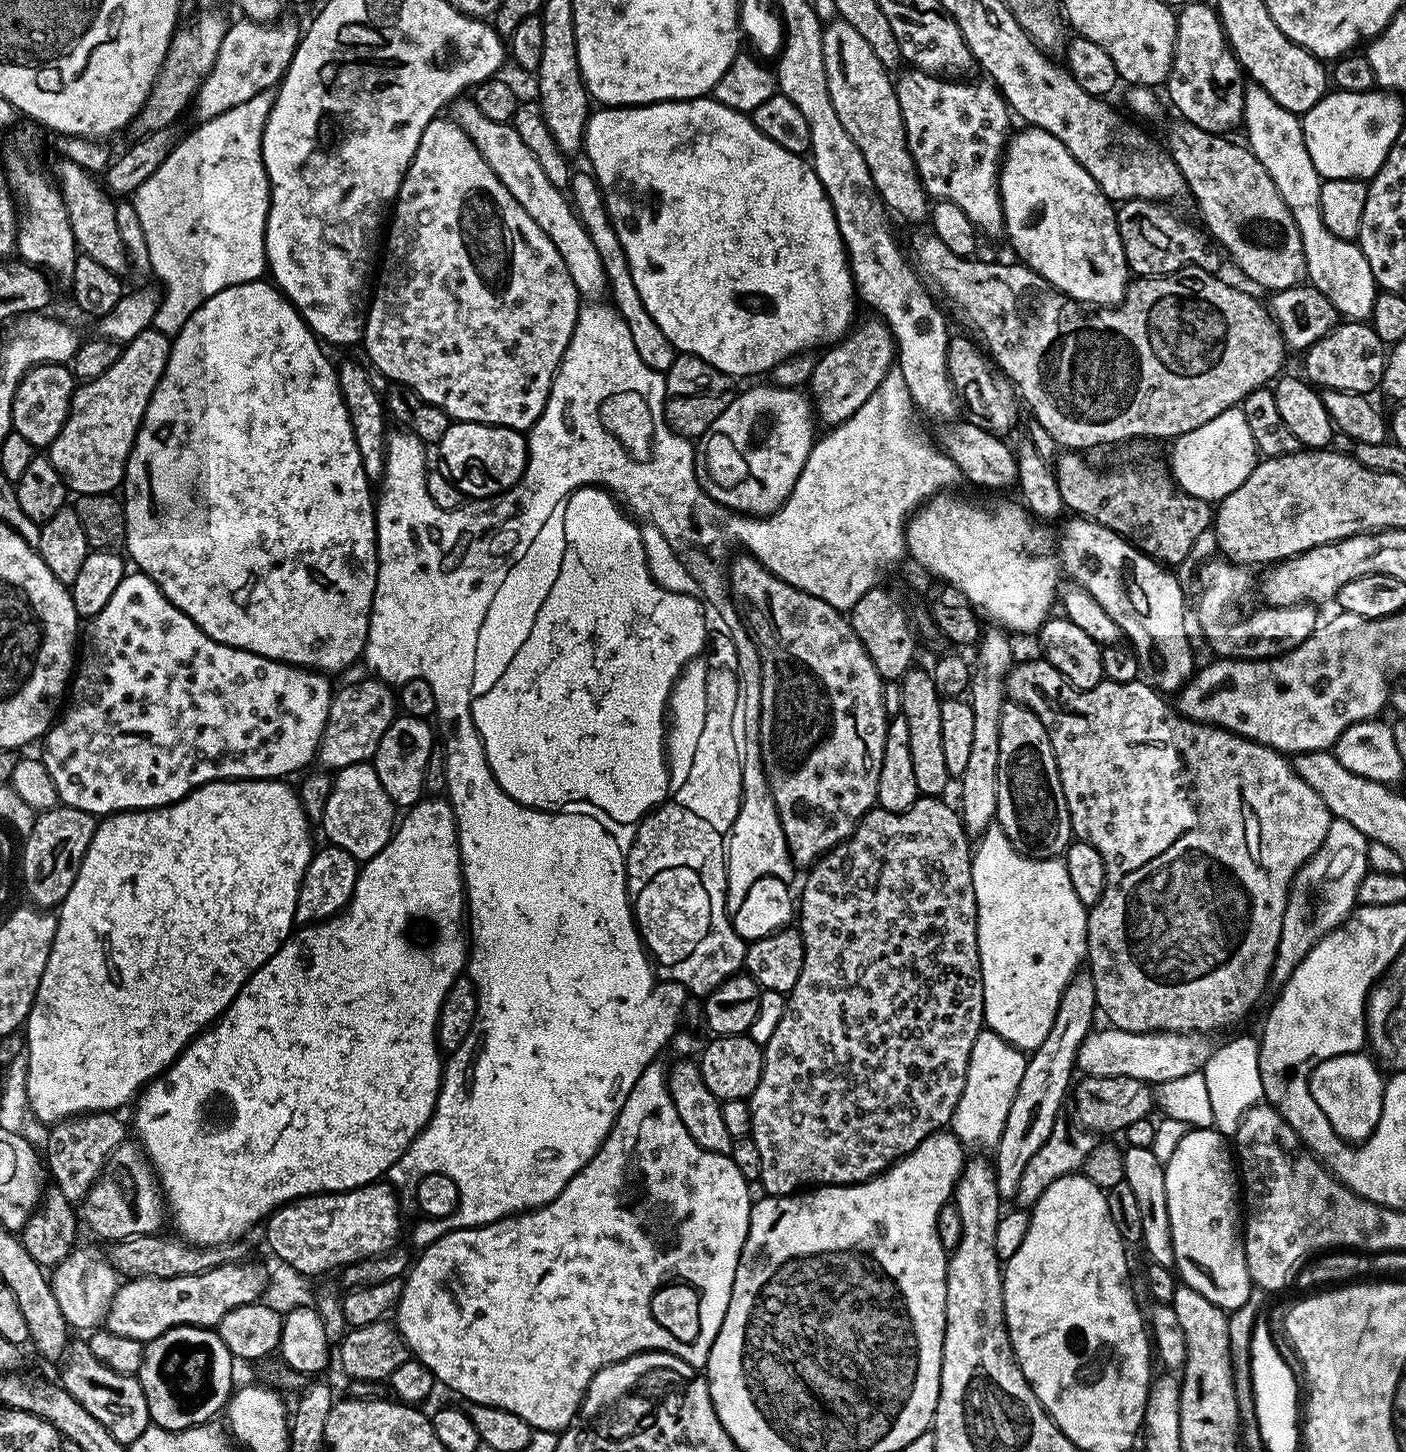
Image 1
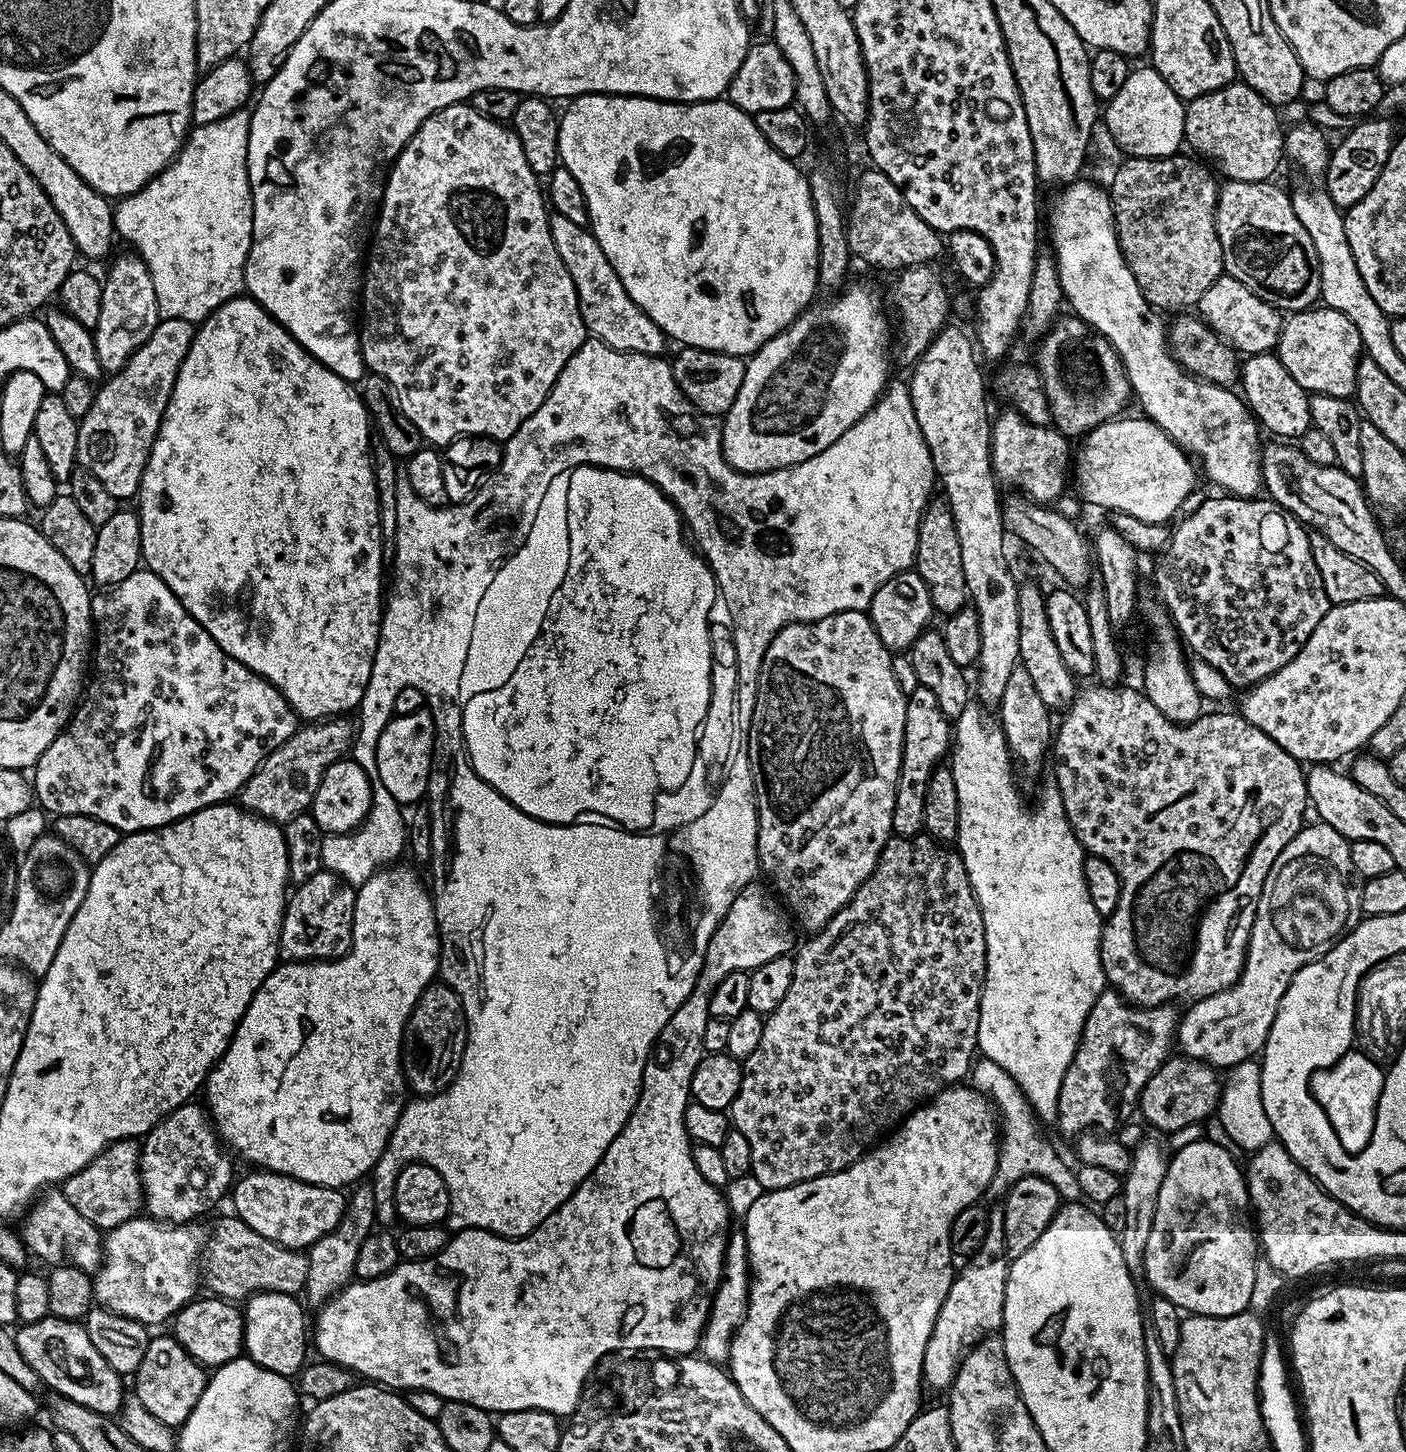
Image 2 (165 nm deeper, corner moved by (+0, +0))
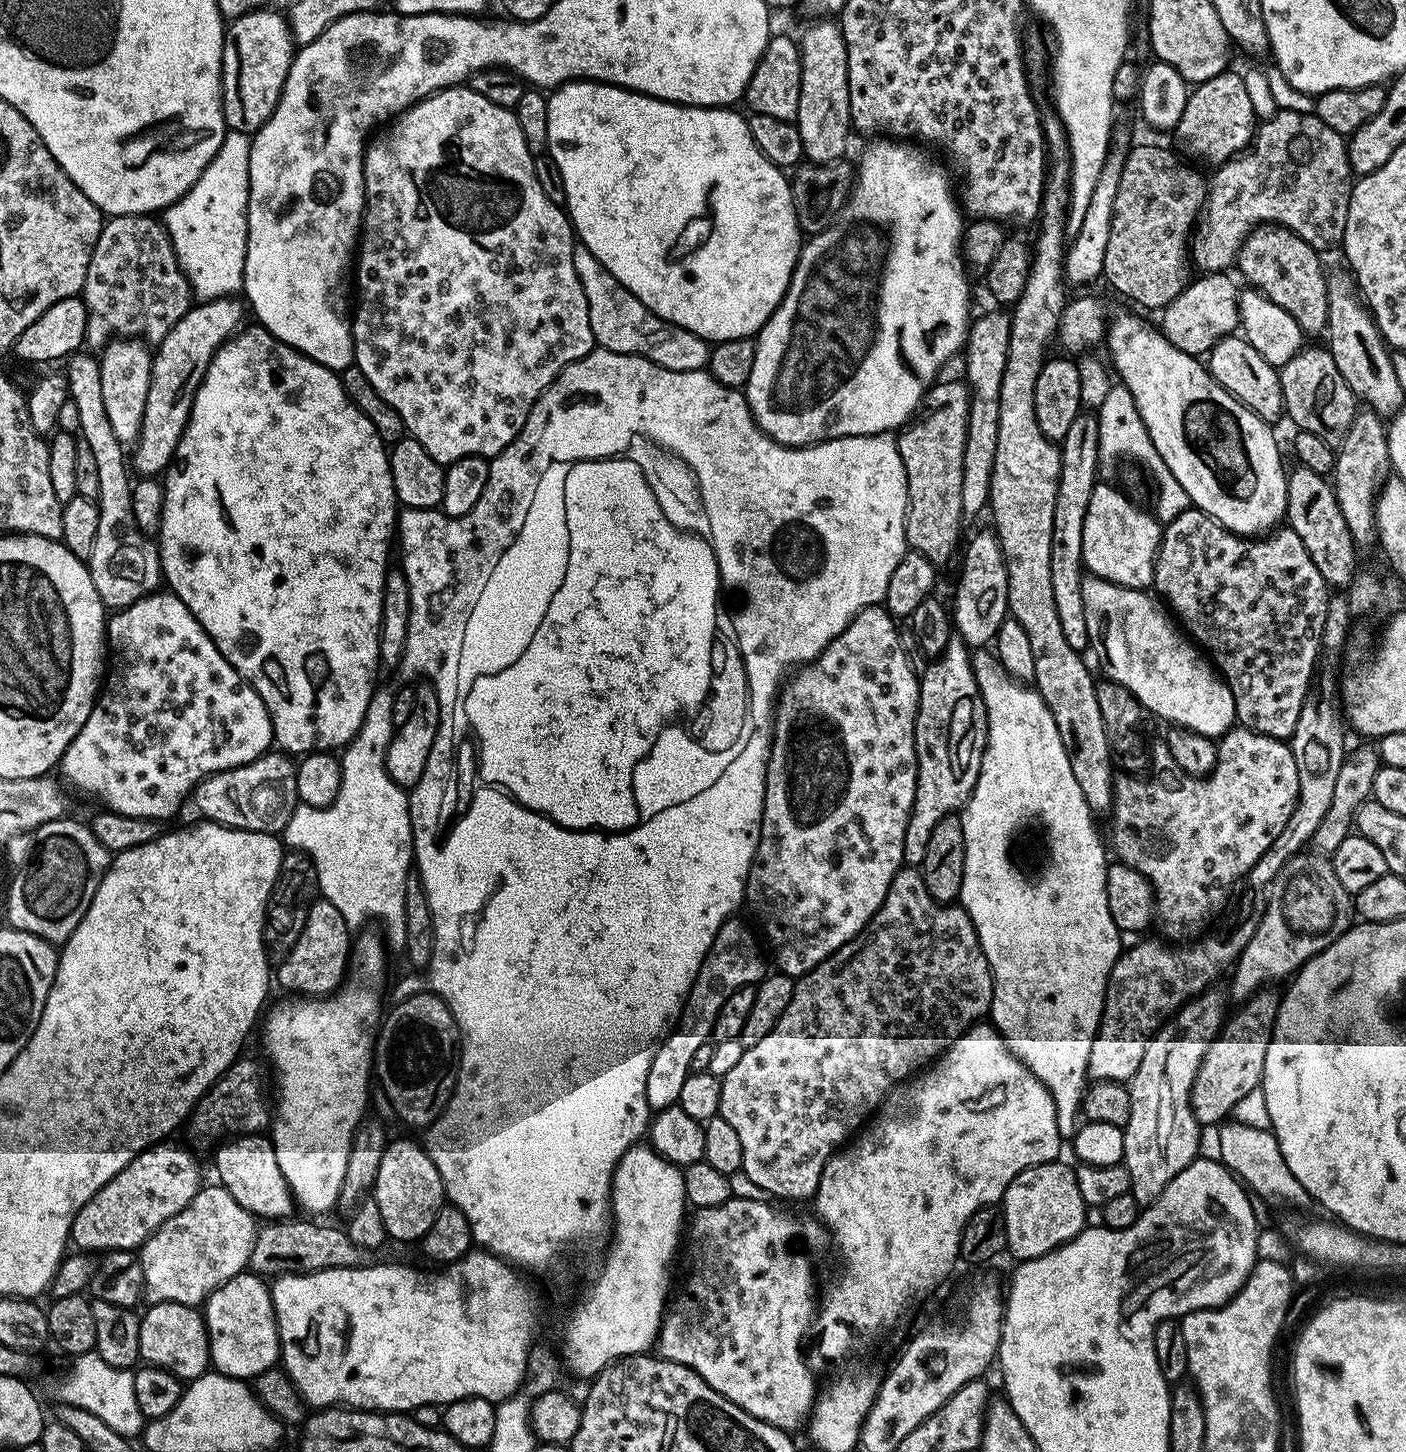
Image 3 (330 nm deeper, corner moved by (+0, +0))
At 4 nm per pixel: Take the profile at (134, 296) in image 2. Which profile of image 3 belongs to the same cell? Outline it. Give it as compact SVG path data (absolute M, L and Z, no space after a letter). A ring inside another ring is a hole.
M139 338L111 340L98 356L102 374L102 402L106 405L106 418L110 418L110 426L118 442L125 446L135 445L140 438L140 427L144 421L146 398L152 377L152 358L153 353L149 345Z

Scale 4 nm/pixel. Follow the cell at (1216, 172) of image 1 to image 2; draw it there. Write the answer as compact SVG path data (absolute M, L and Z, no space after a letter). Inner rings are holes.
M1228 180L1221 183L1216 193L1216 229L1218 242L1222 242L1225 273L1262 296L1281 313L1303 312L1321 299L1318 250L1314 250L1310 234L1306 234L1302 222L1298 222L1294 214L1291 195L1287 191L1284 193L1276 182Z

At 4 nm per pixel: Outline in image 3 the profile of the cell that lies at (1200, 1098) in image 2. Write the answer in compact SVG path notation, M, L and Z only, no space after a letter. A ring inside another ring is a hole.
M1271 987L1261 988L1239 1005L1236 1013L1227 1017L1217 1037L1208 1045L1198 1066L1192 1087L1192 1109L1200 1125L1222 1125L1233 1115L1236 1105L1255 1088L1261 1087L1266 1066L1266 1050L1276 1029L1276 1019L1282 999Z

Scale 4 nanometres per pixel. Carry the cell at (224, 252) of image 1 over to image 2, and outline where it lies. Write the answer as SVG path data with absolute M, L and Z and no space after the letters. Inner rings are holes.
M241 110L222 118L218 122L201 124L191 129L190 135L184 142L183 148L172 163L168 164L149 184L139 188L132 196L125 196L114 208L114 232L117 237L131 246L137 256L141 256L150 270L150 278L154 278L154 294L158 298L161 317L170 320L185 320L192 325L199 325L218 306L222 306L228 300L241 295L244 287L244 267L250 254L252 245L252 191L248 181L248 139L250 138L251 115Z

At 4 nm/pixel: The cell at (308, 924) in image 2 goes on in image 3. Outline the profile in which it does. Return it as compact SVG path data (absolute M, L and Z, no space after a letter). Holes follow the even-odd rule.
M317 898L310 906L310 914L306 914L306 926L302 926L302 934L298 934L294 950L275 969L275 983L277 980L288 991L285 993L300 998L330 996L345 983L353 947L354 936L342 910L338 910L338 906L334 906L329 900Z

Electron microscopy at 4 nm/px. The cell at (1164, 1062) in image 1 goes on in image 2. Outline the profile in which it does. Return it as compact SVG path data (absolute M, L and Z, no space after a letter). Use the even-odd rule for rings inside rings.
M1315 823L1301 827L1300 833L1286 845L1282 854L1278 854L1262 886L1254 926L1248 939L1248 953L1239 980L1218 994L1189 1003L1188 1013L1185 1011L1181 1015L1175 1043L1188 1059L1200 1060L1217 1070L1229 1070L1244 1060L1259 1057L1264 1051L1270 1026L1274 1026L1282 994L1286 994L1293 974L1302 970L1302 966L1306 966L1311 960L1318 960L1327 954L1345 932L1360 923L1360 889L1358 877L1352 870L1352 845L1329 824Z

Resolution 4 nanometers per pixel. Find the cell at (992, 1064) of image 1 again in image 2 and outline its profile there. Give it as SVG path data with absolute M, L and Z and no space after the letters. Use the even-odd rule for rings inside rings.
M980 1058L975 1061L970 1070L970 1082L976 1091L983 1093L993 1101L993 1105L998 1109L1001 1116L998 1144L1000 1149L999 1162L995 1166L994 1178L990 1180L983 1199L985 1201L996 1199L999 1201L1022 1178L1038 1176L1044 1181L1050 1182L1058 1190L1065 1203L1081 1203L1083 1196L1075 1169L1072 1166L1069 1167L1053 1144L1044 1138L1040 1132L1041 1125L1032 1110L1032 1105L1025 1098L1024 1092L1018 1084L1014 1082L1014 1078L996 1062Z

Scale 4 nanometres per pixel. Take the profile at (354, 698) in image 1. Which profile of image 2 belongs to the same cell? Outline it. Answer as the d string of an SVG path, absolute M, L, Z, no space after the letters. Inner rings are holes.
M339 716L324 721L308 722L297 727L296 732L290 736L280 747L276 747L269 756L261 762L258 770L252 775L238 793L238 800L247 811L261 816L264 820L283 824L302 811L307 811L314 798L314 791L318 790L322 774L335 761L343 759L351 749L352 739L355 736L355 727L349 717Z

